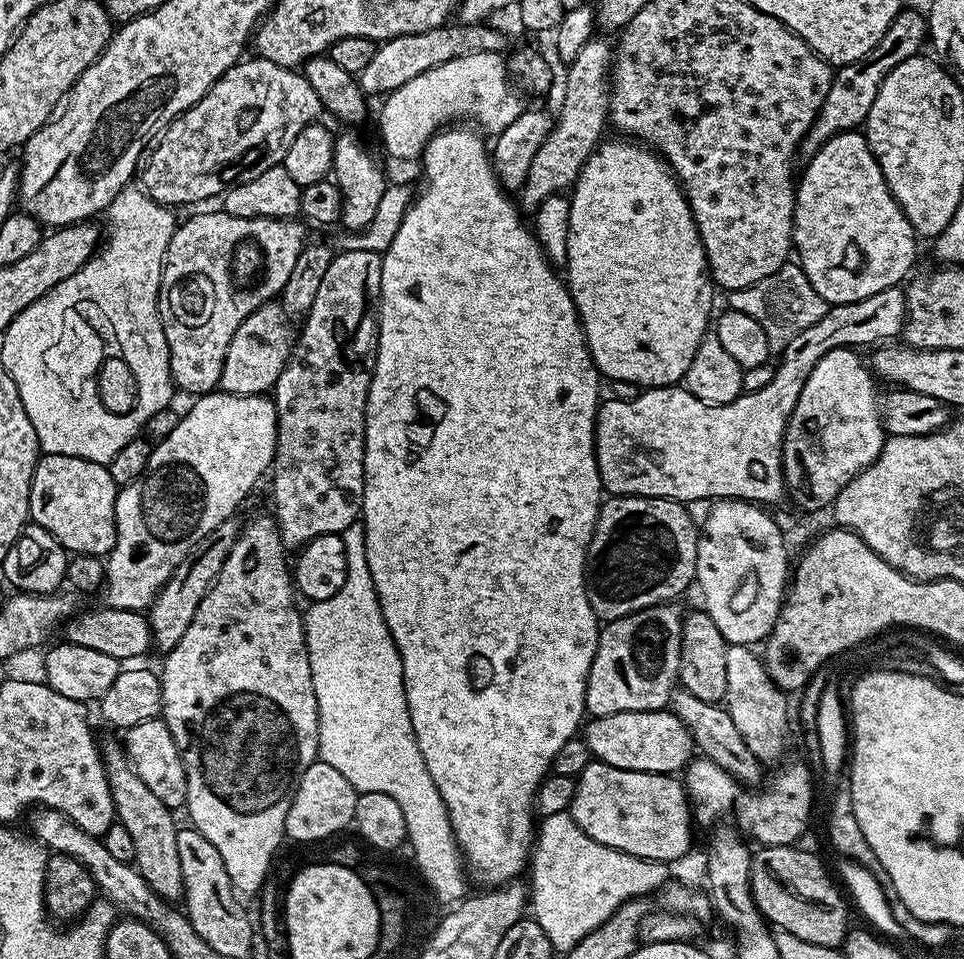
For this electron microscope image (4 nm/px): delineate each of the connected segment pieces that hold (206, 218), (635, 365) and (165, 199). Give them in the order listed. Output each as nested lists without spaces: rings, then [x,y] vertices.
[[[223,210],[200,212],[172,233],[164,255],[164,273],[160,275],[160,321],[170,350],[172,382],[177,389],[199,398],[217,391],[222,378],[222,364],[234,330],[263,304],[275,301],[294,271],[294,262],[304,249],[306,235],[299,219],[283,220],[269,216],[238,218]]]
[[[616,138],[620,140],[612,140],[601,143],[593,152],[591,158],[584,164],[584,169],[581,170],[579,178],[577,178],[574,187],[570,192],[570,199],[572,205],[570,206],[570,230],[568,231],[568,263],[566,265],[566,283],[569,292],[572,293],[572,300],[576,304],[576,312],[580,316],[580,325],[584,328],[584,337],[588,343],[588,349],[592,355],[592,360],[596,363],[596,368],[599,370],[601,377],[607,378],[608,376],[612,380],[621,380],[624,384],[641,384],[641,389],[647,390],[650,388],[670,388],[679,385],[683,381],[686,370],[690,370],[690,362],[694,359],[694,350],[698,350],[698,342],[702,342],[702,338],[709,331],[710,321],[713,319],[714,311],[712,312],[712,292],[714,293],[714,281],[712,279],[712,273],[708,271],[708,259],[704,253],[704,247],[702,246],[702,238],[698,234],[698,226],[694,222],[692,217],[692,207],[688,205],[688,200],[684,196],[684,190],[680,186],[679,180],[672,175],[672,169],[668,167],[668,164],[663,160],[653,149],[645,146],[640,142],[633,142],[628,138]]]
[[[263,58],[248,59],[241,59],[233,68],[227,68],[197,104],[190,106],[183,114],[177,116],[163,132],[155,137],[154,143],[147,149],[146,155],[138,165],[138,181],[140,180],[141,186],[148,191],[150,199],[157,200],[160,204],[196,204],[199,200],[210,199],[211,196],[223,197],[228,189],[238,186],[242,182],[250,182],[254,178],[258,178],[258,174],[266,174],[266,170],[283,165],[286,150],[290,150],[290,142],[294,142],[294,138],[298,133],[319,117],[316,115],[321,115],[322,109],[318,94],[314,94],[314,86],[310,86],[310,82],[304,76],[303,71],[294,68],[283,68]]]

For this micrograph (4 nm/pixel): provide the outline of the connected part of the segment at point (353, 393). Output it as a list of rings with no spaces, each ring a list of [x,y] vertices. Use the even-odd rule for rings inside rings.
[[[350,250],[333,255],[330,270],[322,278],[322,286],[318,286],[318,294],[314,294],[314,302],[307,316],[303,317],[304,329],[299,329],[292,356],[282,370],[274,389],[276,401],[276,417],[278,418],[278,438],[276,439],[276,457],[272,459],[270,477],[272,476],[272,504],[276,507],[274,519],[285,549],[299,550],[305,548],[314,538],[322,534],[343,534],[346,526],[357,523],[361,519],[364,506],[364,423],[366,422],[366,402],[372,381],[372,371],[376,368],[376,342],[378,339],[378,305],[380,303],[380,279],[382,270],[379,252],[370,250]]]

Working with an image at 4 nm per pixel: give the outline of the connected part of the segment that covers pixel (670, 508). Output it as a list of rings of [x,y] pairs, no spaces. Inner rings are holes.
[[[609,495],[601,503],[586,557],[588,601],[597,621],[617,620],[656,604],[679,601],[679,596],[688,587],[693,587],[696,578],[697,539],[698,525],[681,501],[653,496]]]

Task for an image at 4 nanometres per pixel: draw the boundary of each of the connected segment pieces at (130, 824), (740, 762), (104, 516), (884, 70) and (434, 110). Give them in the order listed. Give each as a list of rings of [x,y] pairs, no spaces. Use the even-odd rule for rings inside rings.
[[[119,743],[103,745],[102,759],[112,804],[116,807],[116,820],[126,826],[126,831],[134,841],[134,866],[162,899],[169,902],[179,901],[184,894],[184,879],[182,865],[178,862],[178,821],[172,817],[175,816],[173,809],[168,808],[166,802],[162,802],[162,798],[158,798],[154,790],[146,786],[146,782],[142,782],[142,778],[138,778],[128,760],[128,753]]]
[[[677,690],[672,694],[670,710],[690,730],[695,751],[722,766],[722,770],[735,777],[737,785],[756,790],[765,783],[765,765],[754,754],[750,754],[750,746],[742,742],[742,733],[734,727],[734,718],[730,718],[727,707],[702,702],[702,698],[694,698],[694,694]]]
[[[44,454],[32,475],[28,514],[31,523],[54,534],[69,553],[104,558],[116,541],[117,491],[118,485],[105,465],[66,454]]]
[[[901,10],[894,18],[890,30],[882,34],[878,46],[874,46],[870,54],[858,58],[858,62],[839,65],[832,77],[830,94],[826,94],[826,102],[822,102],[822,110],[818,110],[810,130],[802,138],[799,159],[807,162],[814,154],[818,154],[818,150],[822,150],[822,146],[830,138],[859,129],[867,121],[870,106],[874,106],[874,98],[878,98],[878,90],[890,74],[890,70],[894,70],[894,66],[902,66],[906,58],[917,55],[923,49],[920,47],[926,44],[928,39],[928,21],[925,13]]]
[[[488,52],[463,55],[432,67],[406,82],[405,86],[387,93],[381,101],[383,104],[378,118],[387,152],[398,160],[417,159],[439,129],[453,122],[476,123],[492,136],[512,125],[526,109],[525,97],[517,89],[508,92],[509,81],[506,78],[506,81],[494,78],[495,60]]]

